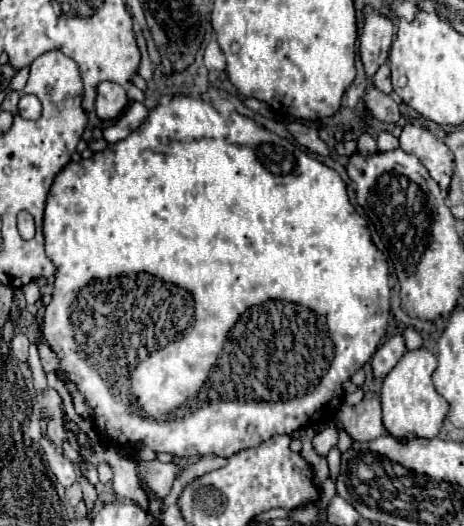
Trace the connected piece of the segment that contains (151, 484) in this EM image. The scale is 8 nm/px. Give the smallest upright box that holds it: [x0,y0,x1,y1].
[138,460,176,498]

